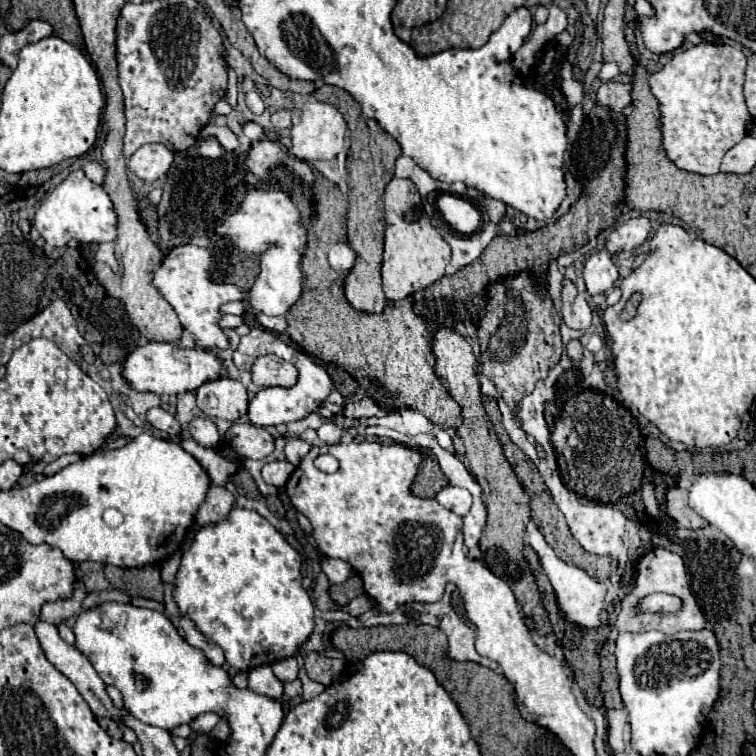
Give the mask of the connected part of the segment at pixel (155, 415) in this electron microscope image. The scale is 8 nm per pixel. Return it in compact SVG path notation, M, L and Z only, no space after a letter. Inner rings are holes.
M151 408L151 410L147 412L147 422L149 422L153 428L163 430L163 432L167 432L167 434L179 434L179 430L181 430L179 422L177 422L167 410L163 410L163 408Z

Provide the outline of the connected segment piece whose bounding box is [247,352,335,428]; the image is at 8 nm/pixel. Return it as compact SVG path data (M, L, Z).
M297 352L293 360L297 368L297 382L291 388L281 388L281 386L271 386L271 388L261 388L255 398L249 402L249 420L255 426L277 426L277 424L287 424L305 418L307 414L315 412L321 402L327 400L327 396L335 390L335 384L329 376L329 372L317 364L309 354Z

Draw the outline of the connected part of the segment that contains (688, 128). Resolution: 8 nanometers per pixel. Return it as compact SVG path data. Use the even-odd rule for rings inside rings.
M697 44L687 50L675 52L673 58L655 74L649 76L649 86L659 100L661 124L663 124L663 148L667 156L687 172L711 176L719 174L719 162L727 150L743 140L747 134L749 112L745 108L743 84L745 84L747 56L727 44Z

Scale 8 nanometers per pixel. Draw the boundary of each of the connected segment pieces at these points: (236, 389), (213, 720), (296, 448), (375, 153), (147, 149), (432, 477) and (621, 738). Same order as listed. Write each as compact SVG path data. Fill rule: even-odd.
M217 378L197 388L197 406L209 418L239 420L247 414L247 390L233 378Z
M203 714L203 716L197 716L195 720L191 720L189 726L191 726L193 732L209 734L209 732L215 728L217 722L219 722L219 716L217 716L217 714Z
M293 440L293 442L289 442L287 446L285 446L285 456L287 456L287 460L293 464L293 466L297 466L299 462L301 462L301 458L307 454L311 450L311 446L305 442L305 440Z
M331 85L317 88L313 98L322 102L331 102L345 116L351 130L351 146L348 151L347 170L349 172L349 194L347 194L347 240L355 250L355 266L349 270L345 278L345 296L355 310L361 312L381 312L385 306L385 296L381 290L381 262L383 262L383 200L381 190L385 190L387 182L394 176L395 160L401 154L399 144L391 138L377 121L361 114L361 108L345 90ZM381 150L381 152L379 152ZM383 154L383 156L381 156ZM383 164L383 166L381 166Z
M145 144L129 160L127 168L141 180L155 182L167 174L173 164L173 152L163 144Z
M429 454L423 464L421 464L421 470L413 482L413 494L415 496L421 496L421 498L435 498L437 492L447 486L449 480L447 476L441 472L437 460Z
M607 710L607 746L611 754L619 754L625 750L629 742L629 722L627 722L627 712L625 710Z

